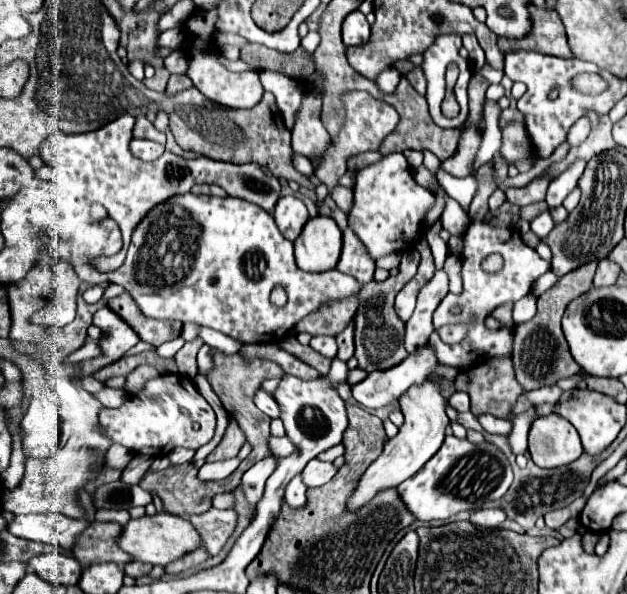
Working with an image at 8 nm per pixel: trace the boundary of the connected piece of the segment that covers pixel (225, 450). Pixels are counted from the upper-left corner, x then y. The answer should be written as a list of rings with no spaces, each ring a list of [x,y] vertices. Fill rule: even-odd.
[[[229,417],[229,425],[227,425],[227,431],[219,443],[219,447],[207,457],[207,461],[223,461],[223,459],[231,459],[239,453],[241,445],[245,443],[245,435],[243,431],[239,429],[237,421],[233,417]]]

